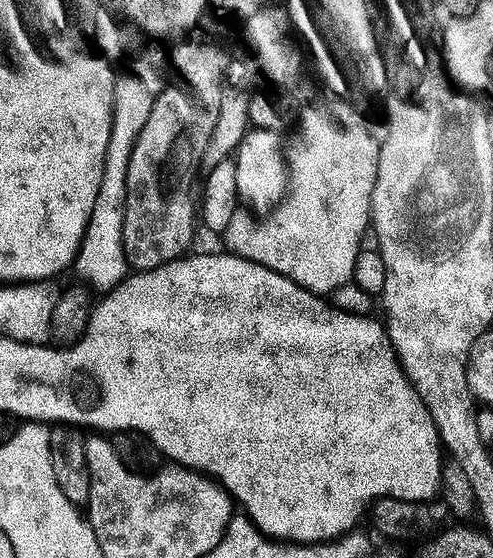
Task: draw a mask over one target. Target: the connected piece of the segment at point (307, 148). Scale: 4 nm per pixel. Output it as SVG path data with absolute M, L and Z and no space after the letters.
M350 102L314 106L303 114L301 111L297 126L294 139L291 142L289 139L284 150L288 167L286 197L261 220L255 220L246 212L237 214L224 235L225 249L292 280L308 292L319 296L333 296L341 286L354 282L357 258L364 249L362 241L366 234L368 238L368 231L372 226L370 205L378 175L380 142L377 137L374 139L365 116Z

